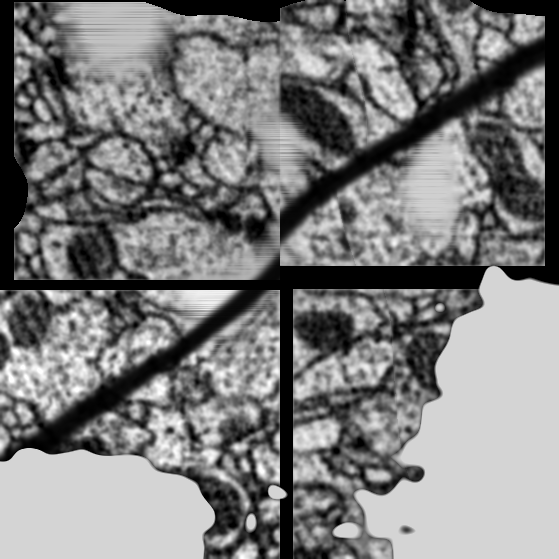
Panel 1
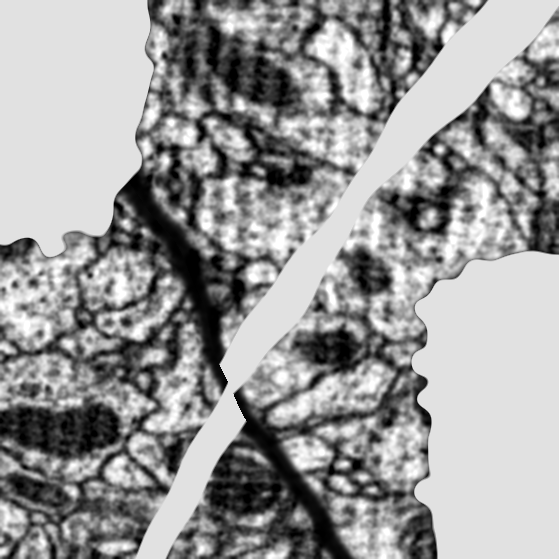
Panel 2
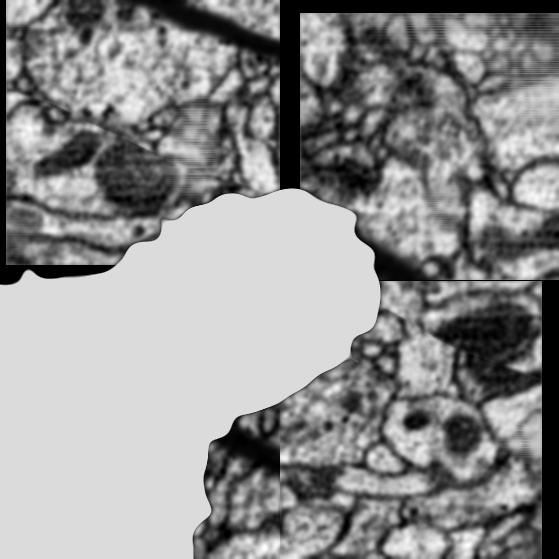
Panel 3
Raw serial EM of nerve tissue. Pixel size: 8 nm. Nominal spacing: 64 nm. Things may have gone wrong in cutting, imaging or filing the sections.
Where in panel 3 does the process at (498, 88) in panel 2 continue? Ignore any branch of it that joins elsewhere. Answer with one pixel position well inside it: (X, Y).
(470, 67)

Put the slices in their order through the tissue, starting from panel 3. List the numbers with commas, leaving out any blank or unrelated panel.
3, 2, 1

